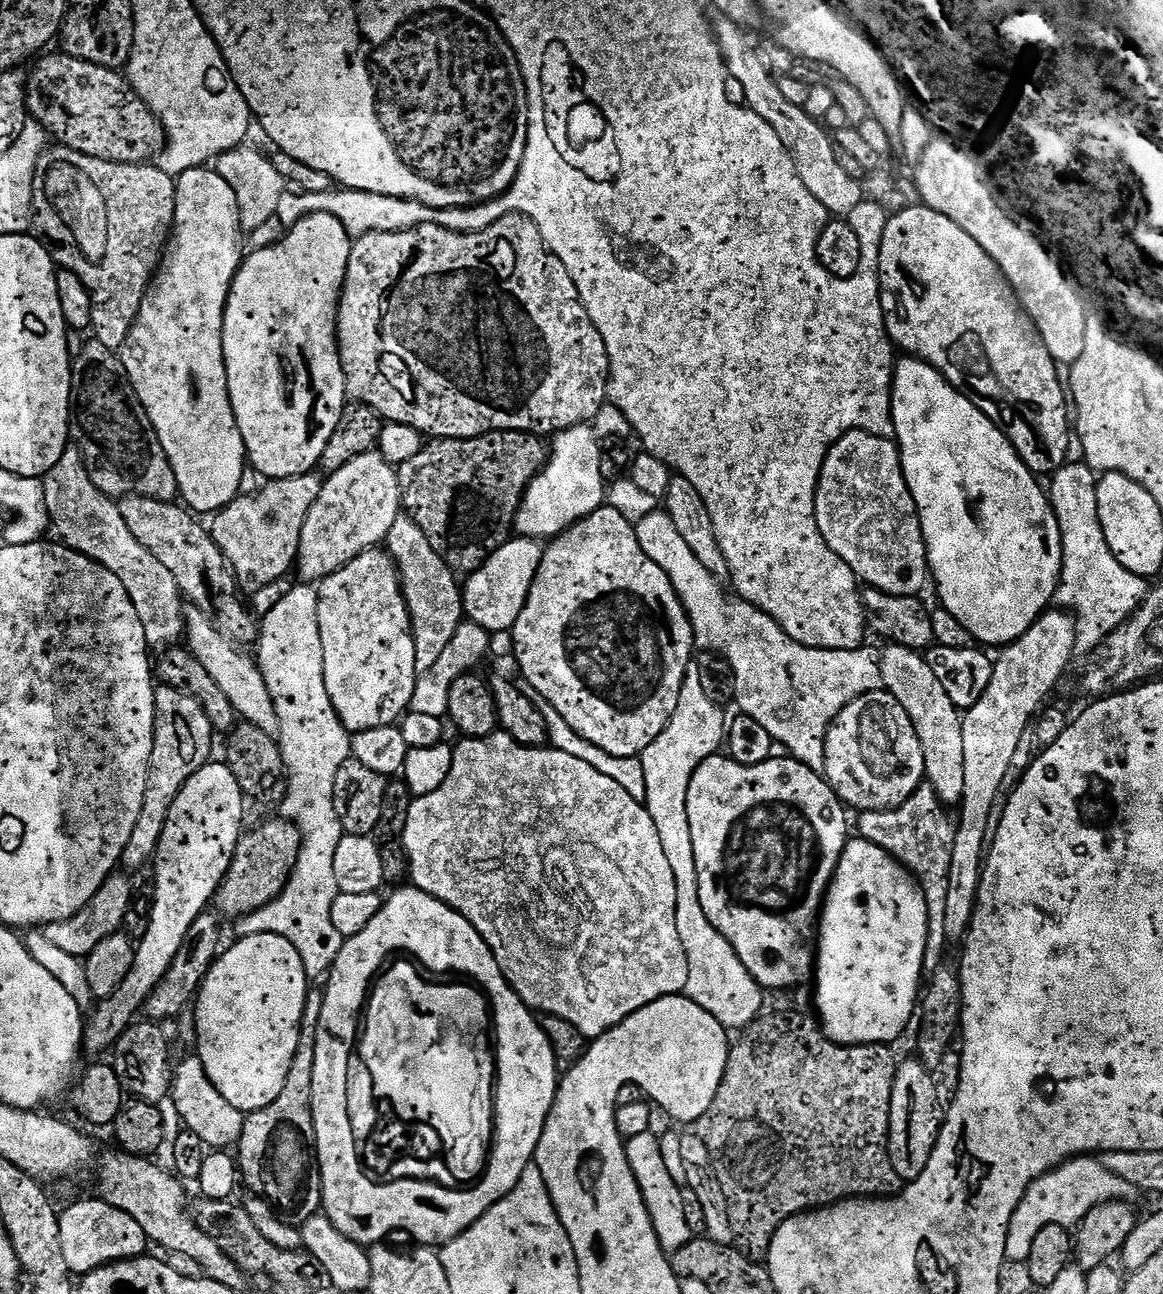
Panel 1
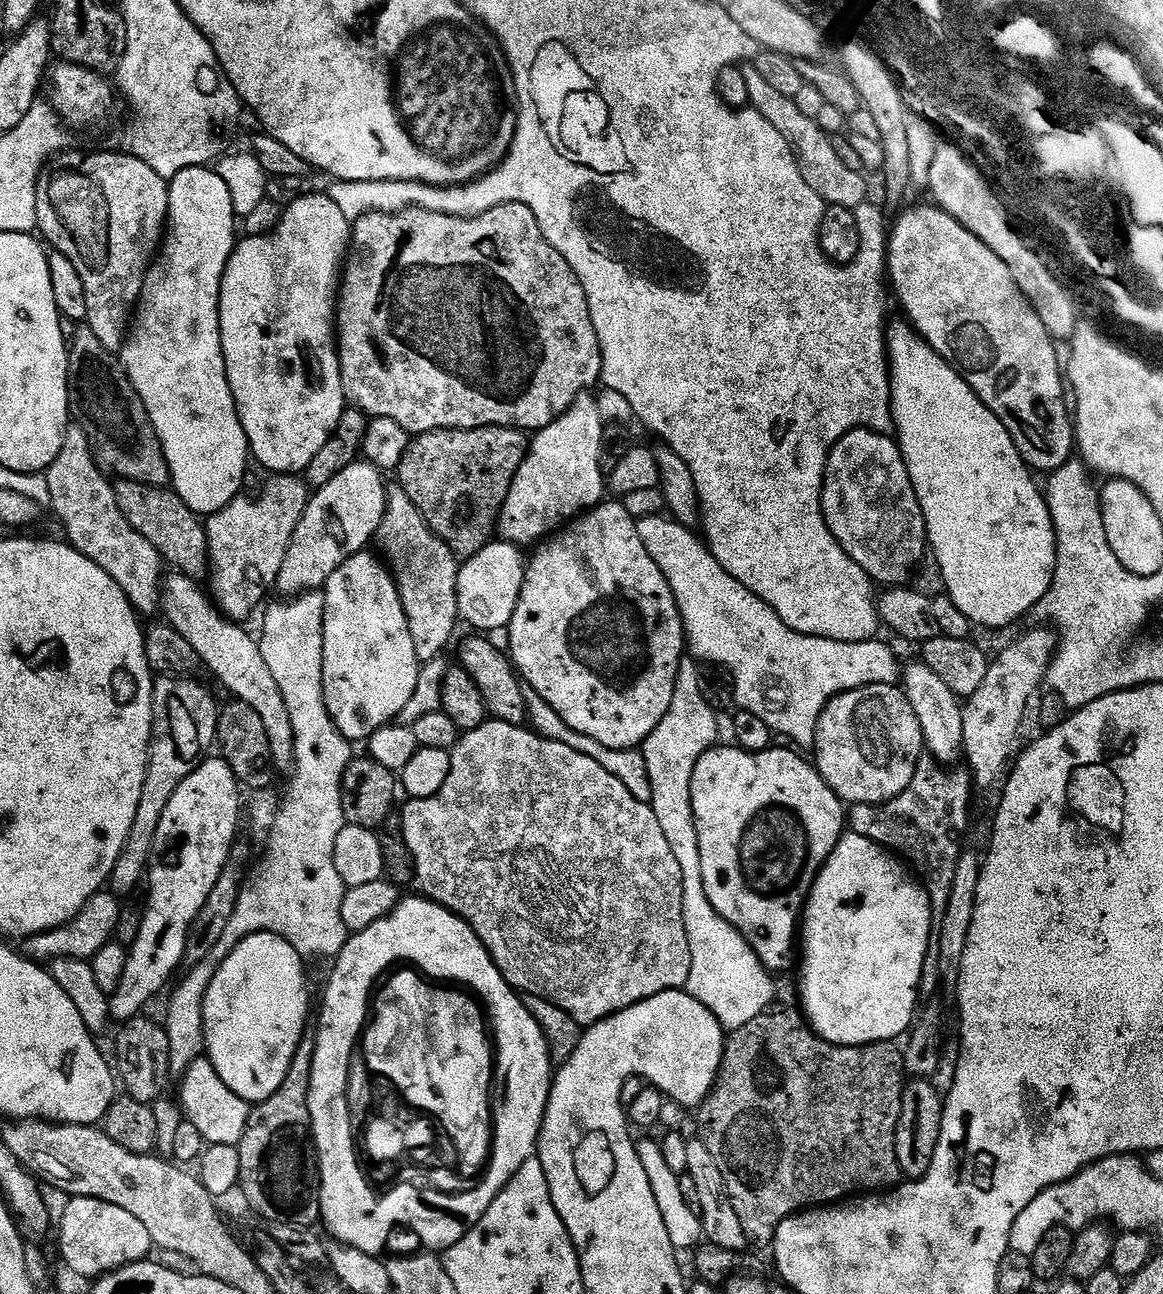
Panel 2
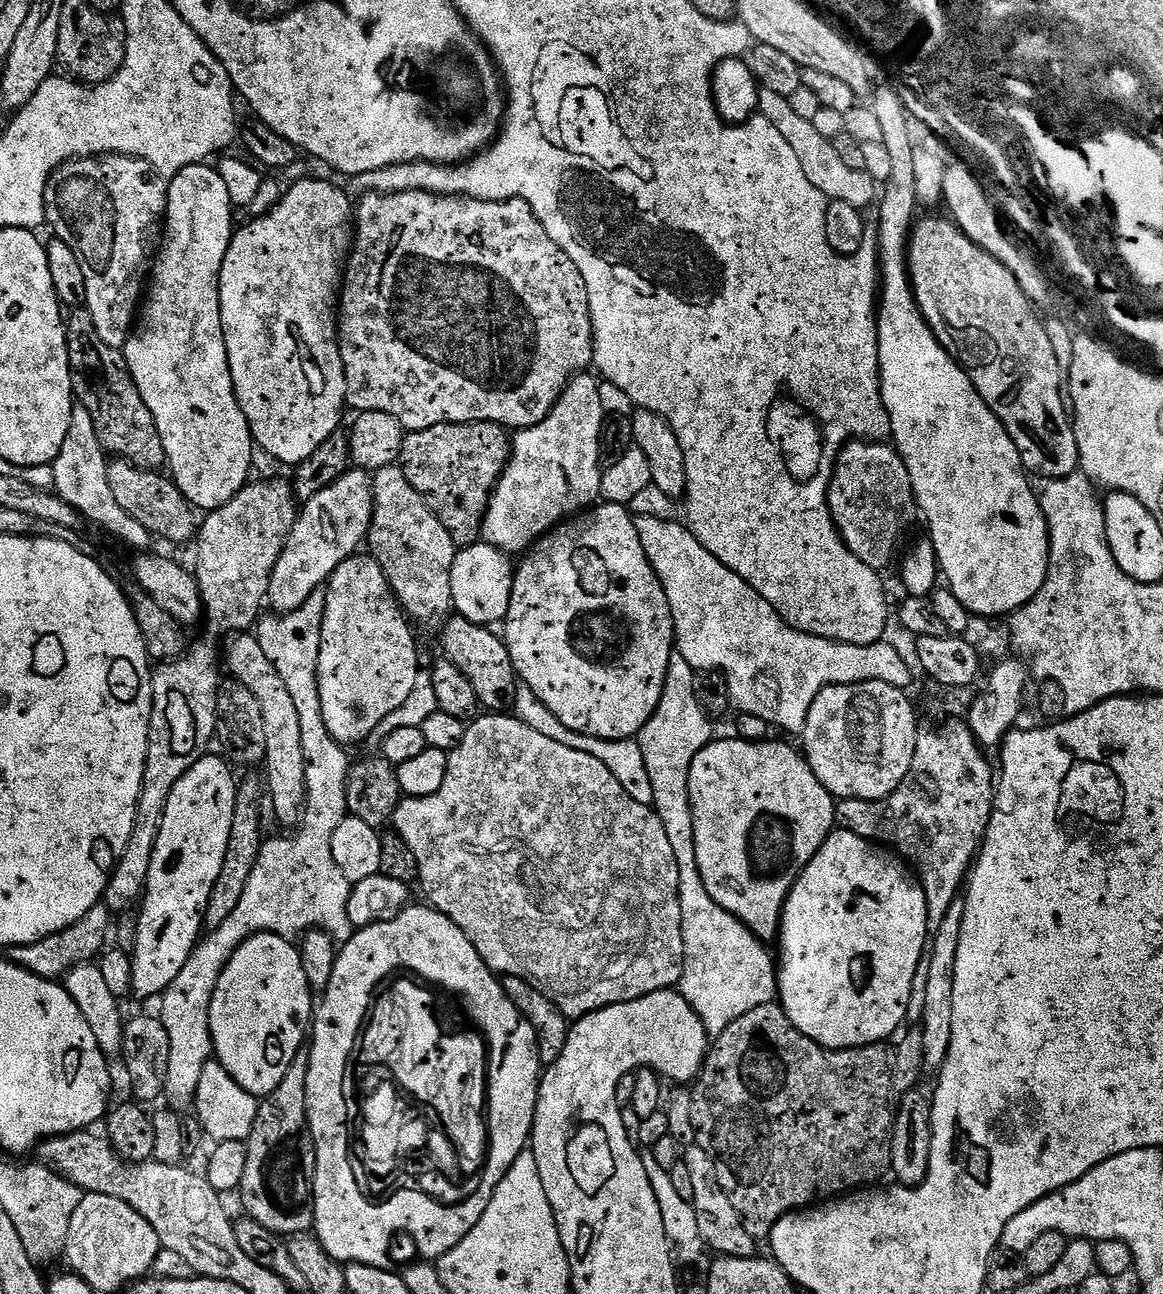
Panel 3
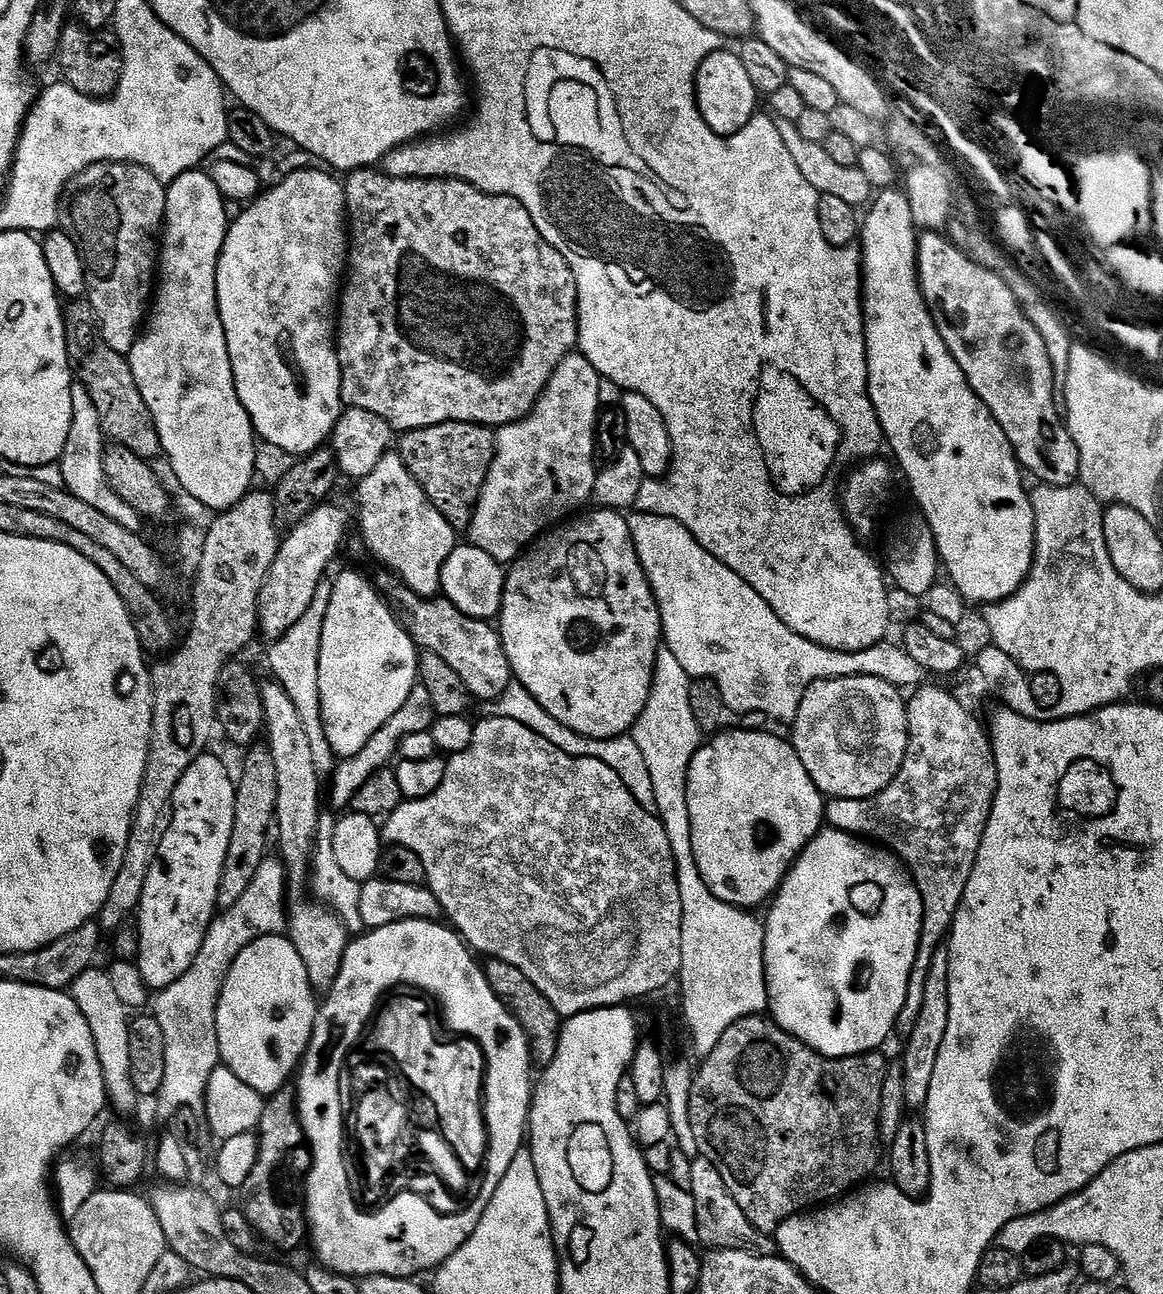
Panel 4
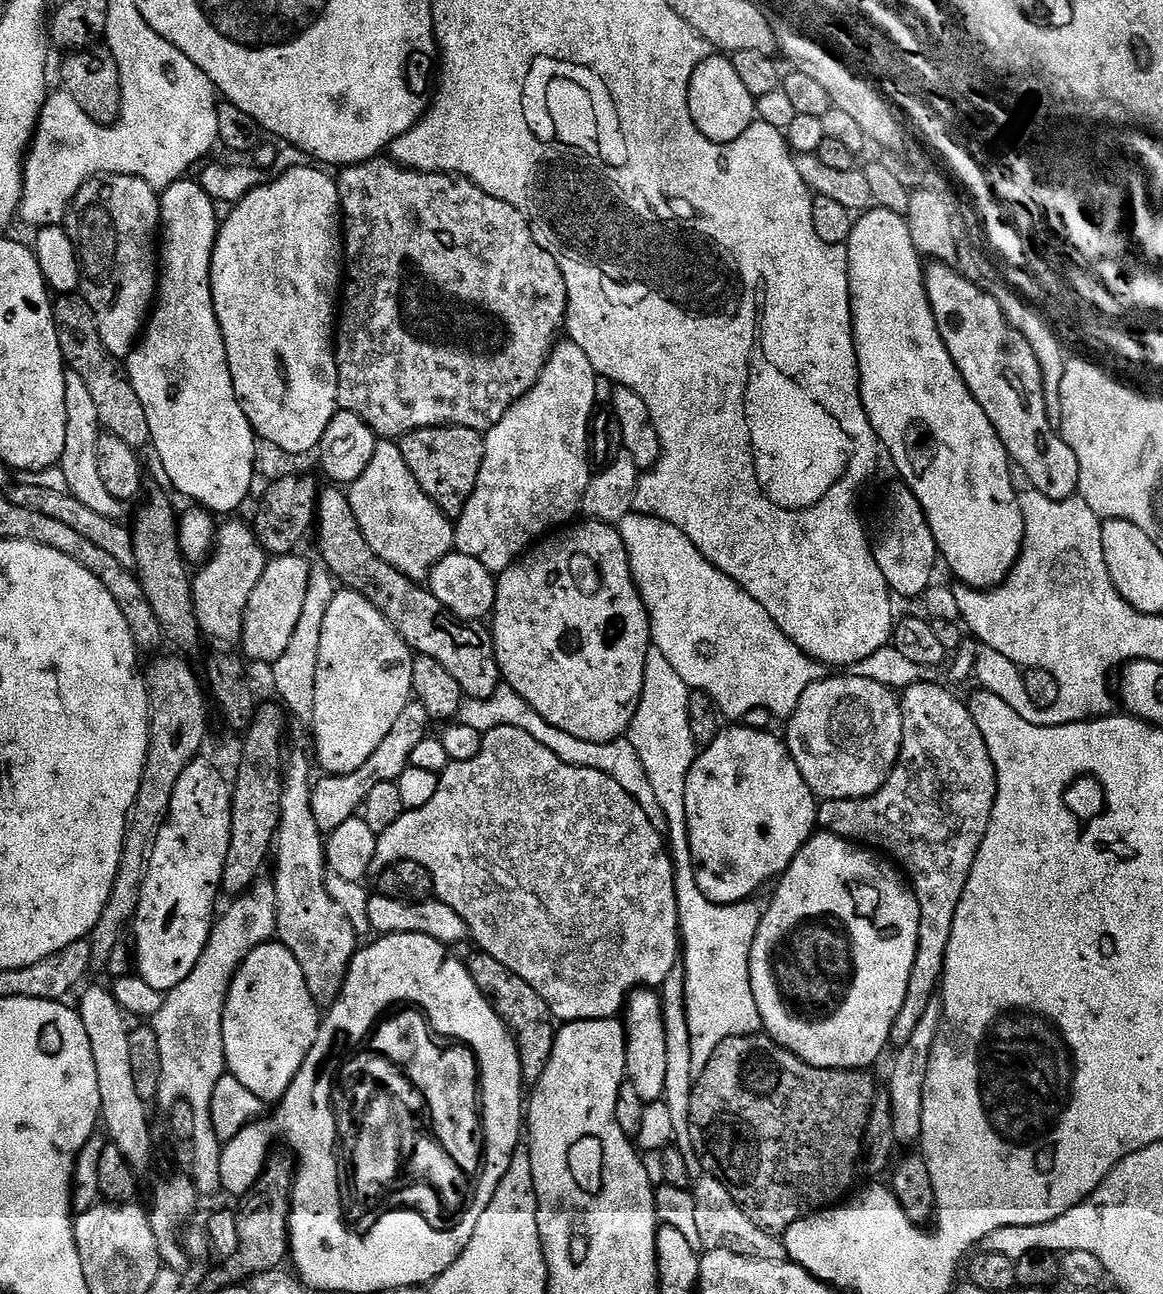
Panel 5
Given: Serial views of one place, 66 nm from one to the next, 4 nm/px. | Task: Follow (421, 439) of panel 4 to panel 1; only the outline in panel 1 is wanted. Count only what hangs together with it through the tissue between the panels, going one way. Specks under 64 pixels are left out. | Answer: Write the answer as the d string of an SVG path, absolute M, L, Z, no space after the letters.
M487 432L481 436L462 438L461 440L436 438L431 442L425 443L422 451L414 454L414 458L410 458L410 462L399 465L398 475L400 478L402 504L406 509L407 515L411 516L412 520L415 521L418 526L422 526L422 532L426 534L426 538L430 538L430 544L442 554L444 560L450 565L453 572L457 574L477 572L513 535L516 515L520 509L521 495L528 489L532 479L534 479L534 477L542 471L544 465L548 463L550 455L549 445L547 443L543 444L540 440L543 439L541 439L539 435L530 432Z

